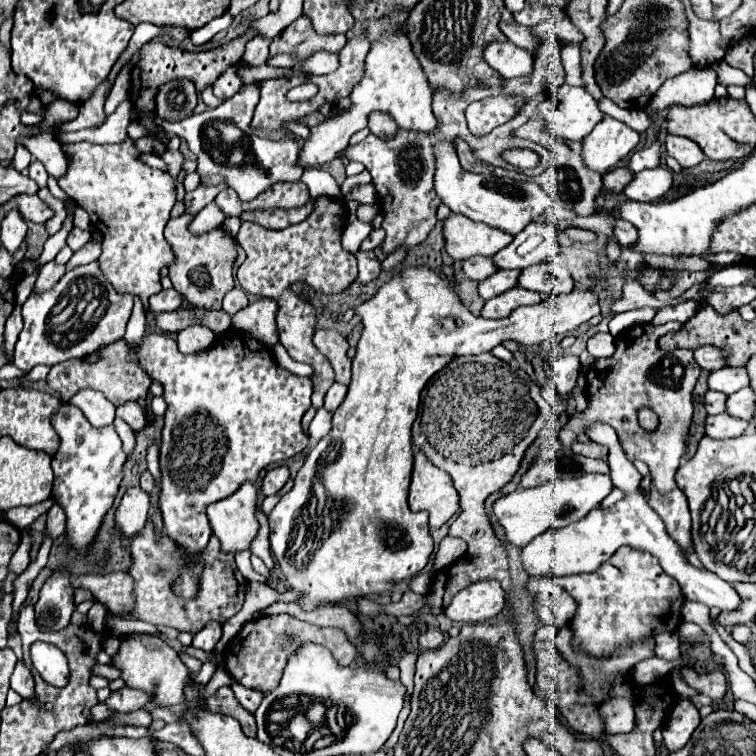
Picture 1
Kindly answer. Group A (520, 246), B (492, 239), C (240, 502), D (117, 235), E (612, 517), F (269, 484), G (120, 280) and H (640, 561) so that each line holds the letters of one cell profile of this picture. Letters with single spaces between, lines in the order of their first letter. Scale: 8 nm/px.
A
B
C
D G
E
F
H

